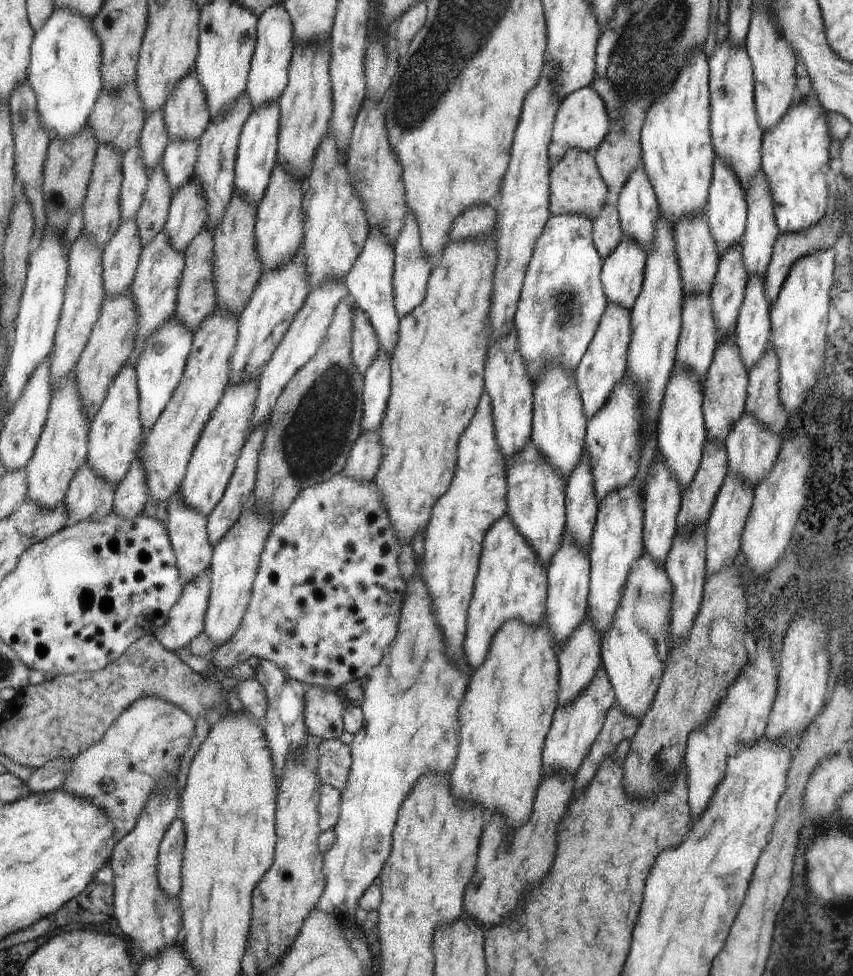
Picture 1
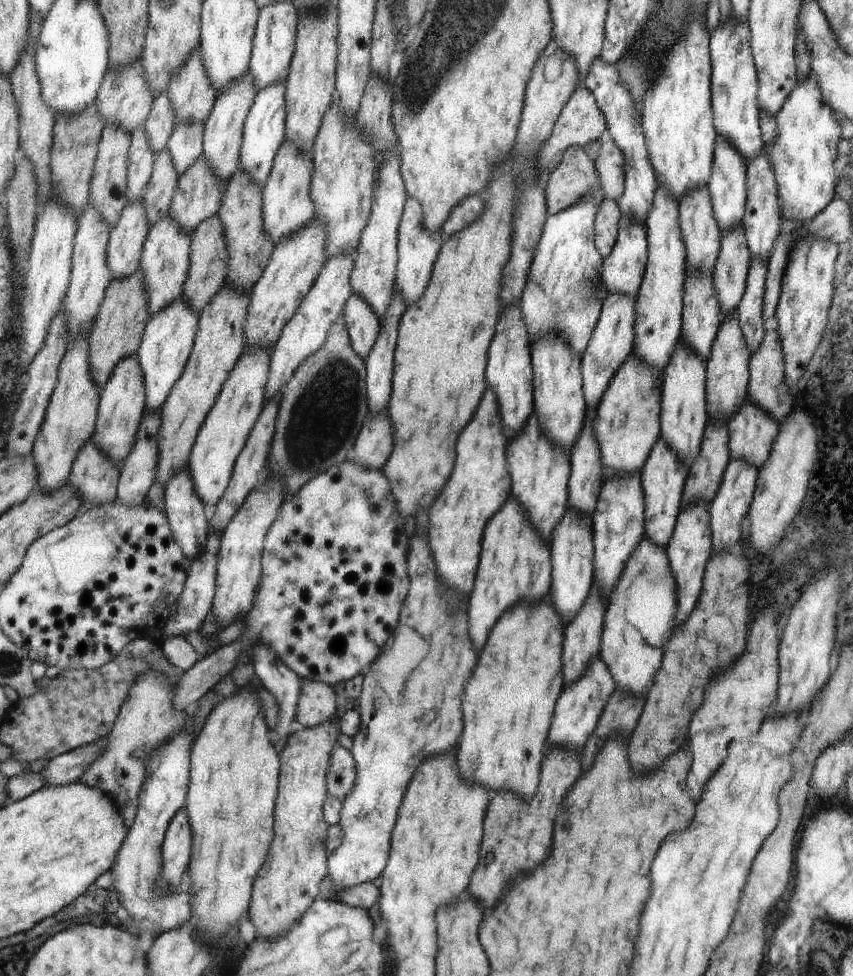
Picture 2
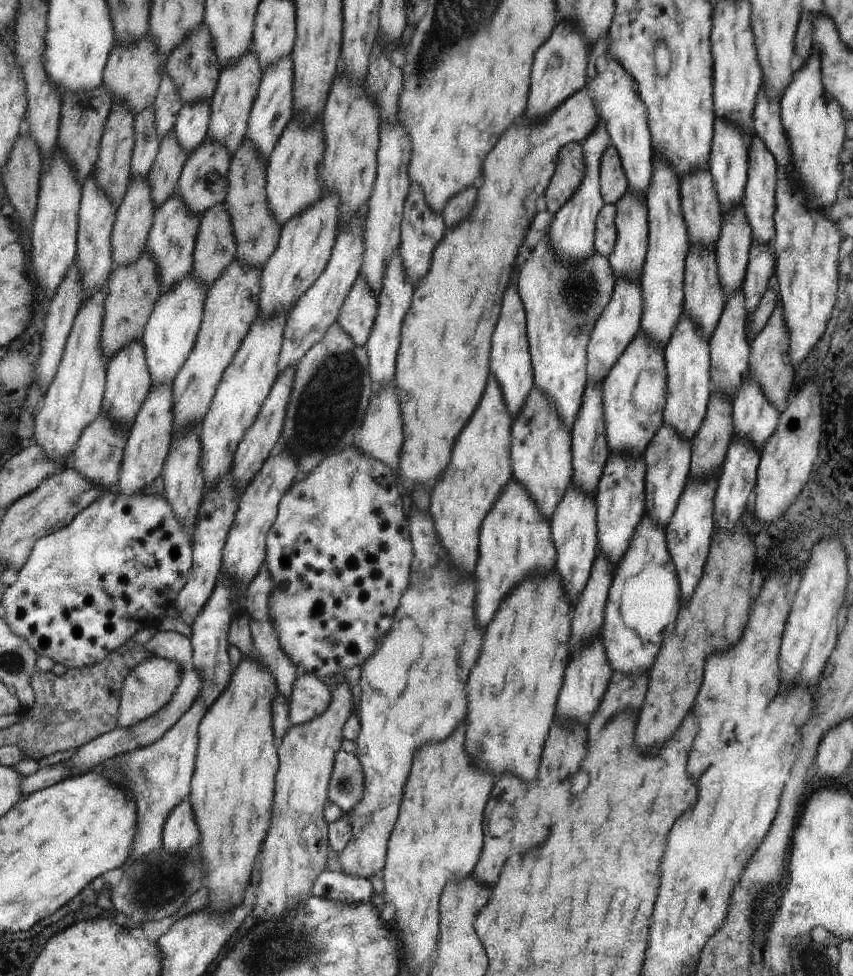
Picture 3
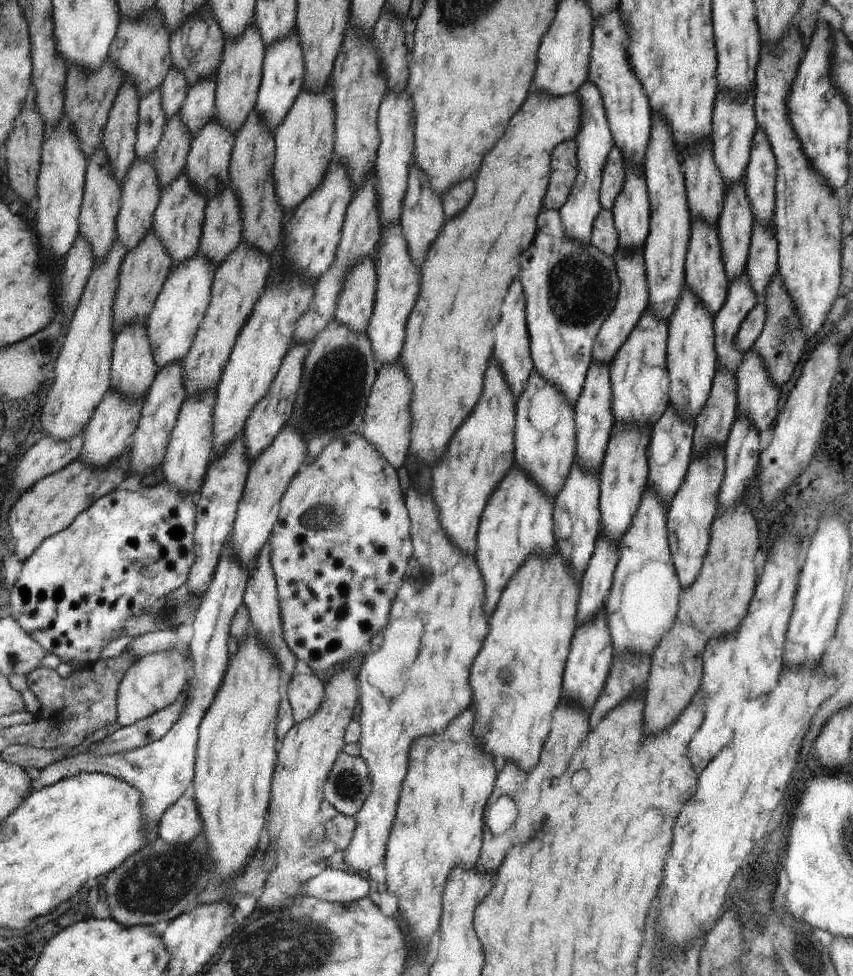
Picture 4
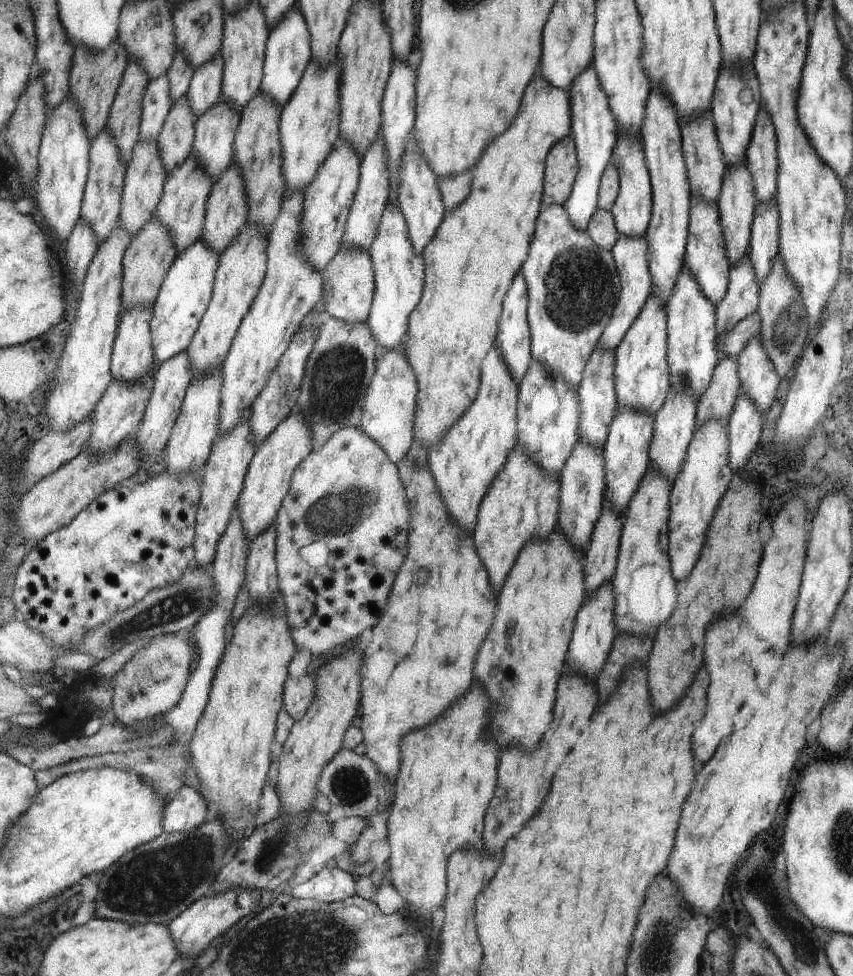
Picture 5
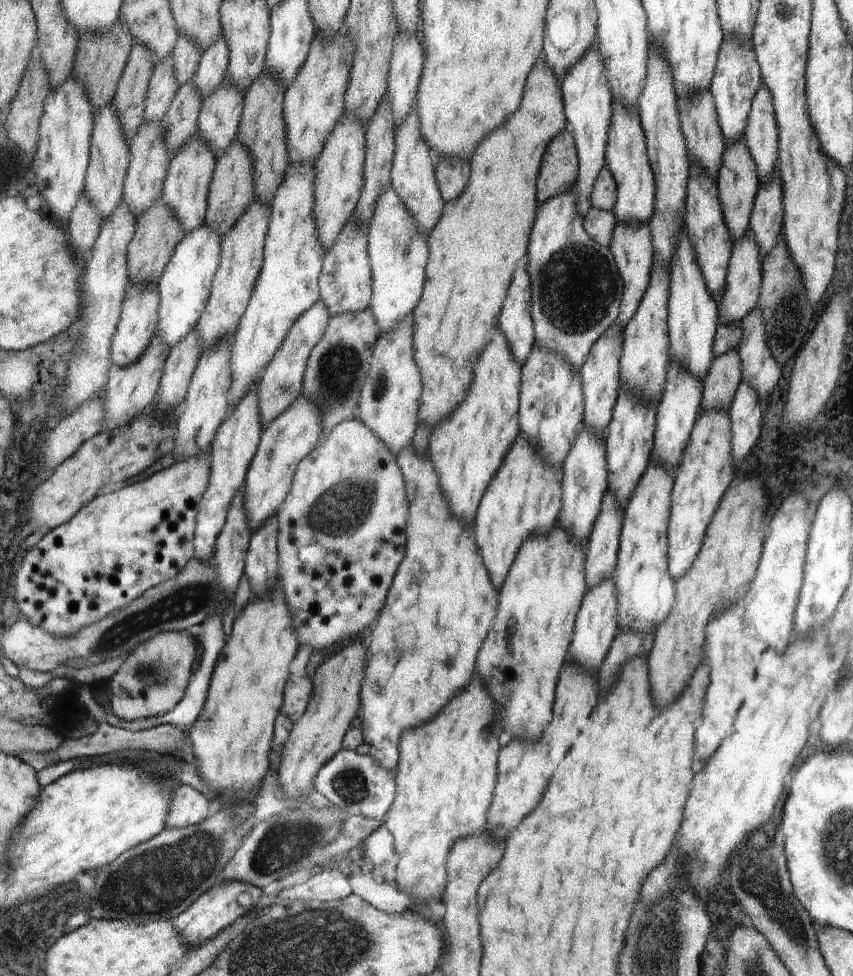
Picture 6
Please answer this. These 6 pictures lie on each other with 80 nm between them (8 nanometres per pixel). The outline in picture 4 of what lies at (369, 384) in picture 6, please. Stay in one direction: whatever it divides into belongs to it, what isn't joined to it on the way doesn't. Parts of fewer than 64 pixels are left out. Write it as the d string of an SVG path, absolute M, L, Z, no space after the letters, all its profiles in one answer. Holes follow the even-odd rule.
M401 356L398 362L386 363L377 369L376 382L373 384L365 408L362 436L373 444L394 468L399 468L406 460L410 446L410 402L412 402L412 382L402 370Z

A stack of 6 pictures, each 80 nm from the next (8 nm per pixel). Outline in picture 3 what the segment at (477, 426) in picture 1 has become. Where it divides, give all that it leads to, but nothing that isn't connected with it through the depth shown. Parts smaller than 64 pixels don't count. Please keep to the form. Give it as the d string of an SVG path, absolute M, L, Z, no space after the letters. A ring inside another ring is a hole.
M491 372L490 392L486 392L482 408L474 412L474 420L470 420L466 432L458 436L444 476L440 475L431 489L429 514L439 542L443 550L444 546L450 548L450 556L454 558L454 564L460 566L459 571L470 576L478 560L482 521L512 478L510 426L513 426L510 408L495 374Z

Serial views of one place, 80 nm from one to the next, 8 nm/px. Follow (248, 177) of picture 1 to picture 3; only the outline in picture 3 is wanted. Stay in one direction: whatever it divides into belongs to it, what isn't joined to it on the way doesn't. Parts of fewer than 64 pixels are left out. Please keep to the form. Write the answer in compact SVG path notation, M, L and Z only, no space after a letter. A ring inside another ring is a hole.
M286 55L272 63L264 69L264 78L261 79L260 92L258 92L256 102L253 104L252 112L248 122L245 136L248 137L255 147L267 158L273 151L290 119L293 118L295 108L294 100L294 67L293 56Z

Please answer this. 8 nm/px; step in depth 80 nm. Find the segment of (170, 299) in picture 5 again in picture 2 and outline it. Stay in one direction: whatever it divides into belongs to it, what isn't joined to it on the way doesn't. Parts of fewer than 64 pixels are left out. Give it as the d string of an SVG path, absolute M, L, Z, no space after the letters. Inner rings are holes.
M185 294L174 301L172 306L152 315L145 327L144 341L137 351L137 359L145 375L145 395L149 406L146 409L155 409L164 404L193 352L197 331L200 330L200 312L196 312L184 300L184 296Z

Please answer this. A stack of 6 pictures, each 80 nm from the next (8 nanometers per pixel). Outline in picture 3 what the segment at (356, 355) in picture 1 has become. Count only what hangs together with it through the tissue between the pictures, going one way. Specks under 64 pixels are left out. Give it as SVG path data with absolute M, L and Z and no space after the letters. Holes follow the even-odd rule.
M359 274L342 303L337 323L353 337L359 347L364 346L370 336L377 312L377 296L369 282Z

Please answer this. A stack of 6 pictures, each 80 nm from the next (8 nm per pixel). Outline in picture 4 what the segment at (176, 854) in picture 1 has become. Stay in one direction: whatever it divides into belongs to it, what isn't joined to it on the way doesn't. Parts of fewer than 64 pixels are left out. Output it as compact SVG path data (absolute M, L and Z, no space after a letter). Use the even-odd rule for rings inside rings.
M184 792L180 799L165 812L157 828L158 836L167 843L192 840L202 832L202 820L198 814L197 804L191 792Z

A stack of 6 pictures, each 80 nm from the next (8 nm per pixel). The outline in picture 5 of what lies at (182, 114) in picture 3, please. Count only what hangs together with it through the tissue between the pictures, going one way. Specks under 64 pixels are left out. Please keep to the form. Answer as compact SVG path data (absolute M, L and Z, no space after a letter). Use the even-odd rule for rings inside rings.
M218 54L193 72L186 95L196 116L220 100L224 68L223 56Z

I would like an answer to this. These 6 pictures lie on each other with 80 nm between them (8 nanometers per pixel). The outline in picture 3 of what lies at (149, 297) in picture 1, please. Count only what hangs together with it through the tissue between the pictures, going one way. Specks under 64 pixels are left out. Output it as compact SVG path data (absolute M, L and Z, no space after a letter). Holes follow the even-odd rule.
M174 192L167 201L164 201L156 208L146 251L155 258L159 266L162 294L165 294L165 290L168 290L174 283L193 272L194 252L197 236L200 232L201 220L202 216L193 213L177 192Z

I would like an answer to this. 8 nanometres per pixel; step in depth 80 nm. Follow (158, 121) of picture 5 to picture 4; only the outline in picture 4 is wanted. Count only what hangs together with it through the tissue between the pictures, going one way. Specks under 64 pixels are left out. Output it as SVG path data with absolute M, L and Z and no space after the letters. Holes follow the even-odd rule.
M156 87L140 100L140 126L137 128L137 159L150 159L158 146L167 118L161 101L161 88Z

